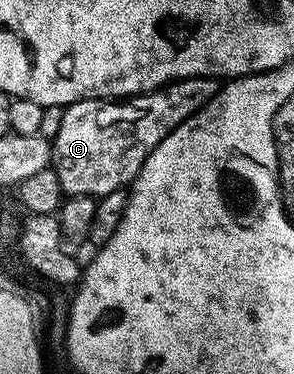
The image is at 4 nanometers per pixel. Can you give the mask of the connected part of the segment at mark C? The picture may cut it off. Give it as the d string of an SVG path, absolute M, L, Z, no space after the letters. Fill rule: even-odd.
M188 77L182 81L170 81L168 85L164 86L163 91L139 93L128 99L86 99L84 101L76 101L74 105L64 106L59 131L51 140L51 168L53 174L59 179L62 194L68 195L69 197L92 197L94 199L100 199L106 197L111 191L132 186L133 180L137 178L139 171L143 167L143 163L147 159L147 155L151 155L151 151L155 151L157 144L162 141L172 129L179 127L179 123L183 123L187 120L192 113L198 113L198 111L215 96L218 88L218 82L212 77Z

